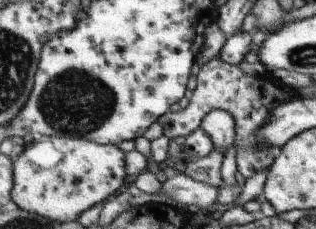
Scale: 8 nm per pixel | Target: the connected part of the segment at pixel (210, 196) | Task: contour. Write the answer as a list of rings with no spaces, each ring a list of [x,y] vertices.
[[[183,173],[167,179],[162,185],[163,188],[159,194],[169,194],[177,205],[194,204],[213,213],[215,204],[219,200],[219,187],[197,182]]]

